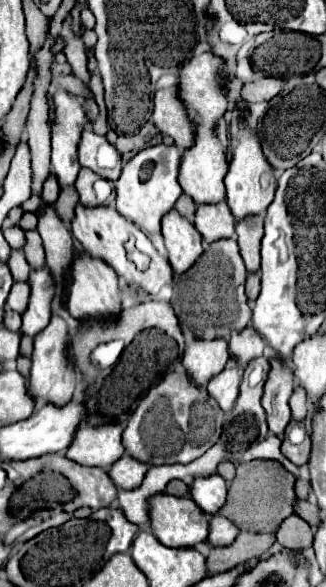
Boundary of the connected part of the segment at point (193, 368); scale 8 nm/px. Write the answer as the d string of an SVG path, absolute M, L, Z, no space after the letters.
M195 339L187 345L183 355L183 367L187 369L187 375L195 385L207 385L215 373L221 373L225 369L225 363L229 359L229 351L223 339L215 341L201 341Z

